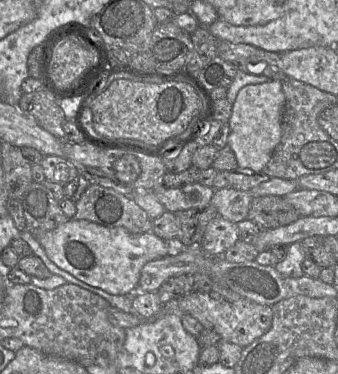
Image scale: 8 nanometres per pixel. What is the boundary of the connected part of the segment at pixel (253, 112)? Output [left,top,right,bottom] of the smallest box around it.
[228,80,285,172]

